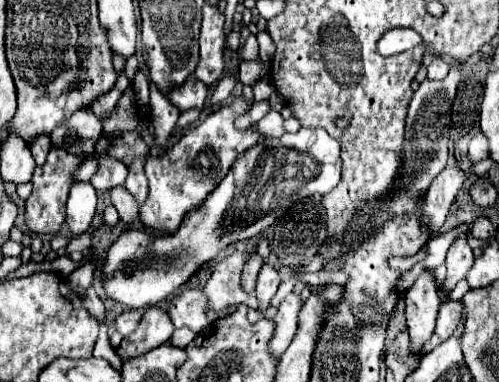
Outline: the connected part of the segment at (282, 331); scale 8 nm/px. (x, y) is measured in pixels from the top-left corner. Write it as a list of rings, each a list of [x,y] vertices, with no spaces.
[[[295,292],[287,294],[287,298],[279,304],[279,312],[273,318],[275,320],[275,334],[269,344],[269,354],[273,354],[275,358],[279,358],[287,350],[287,346],[291,344],[293,334],[297,330],[299,310],[301,310],[301,298]]]

